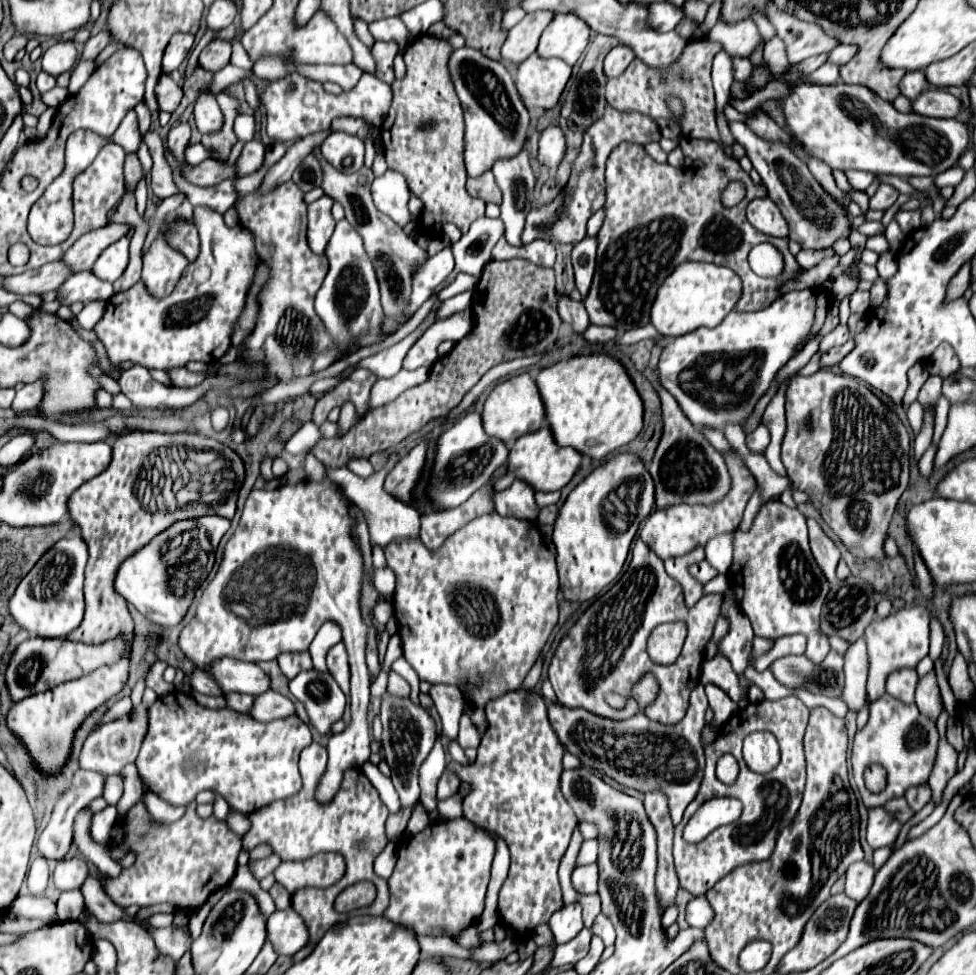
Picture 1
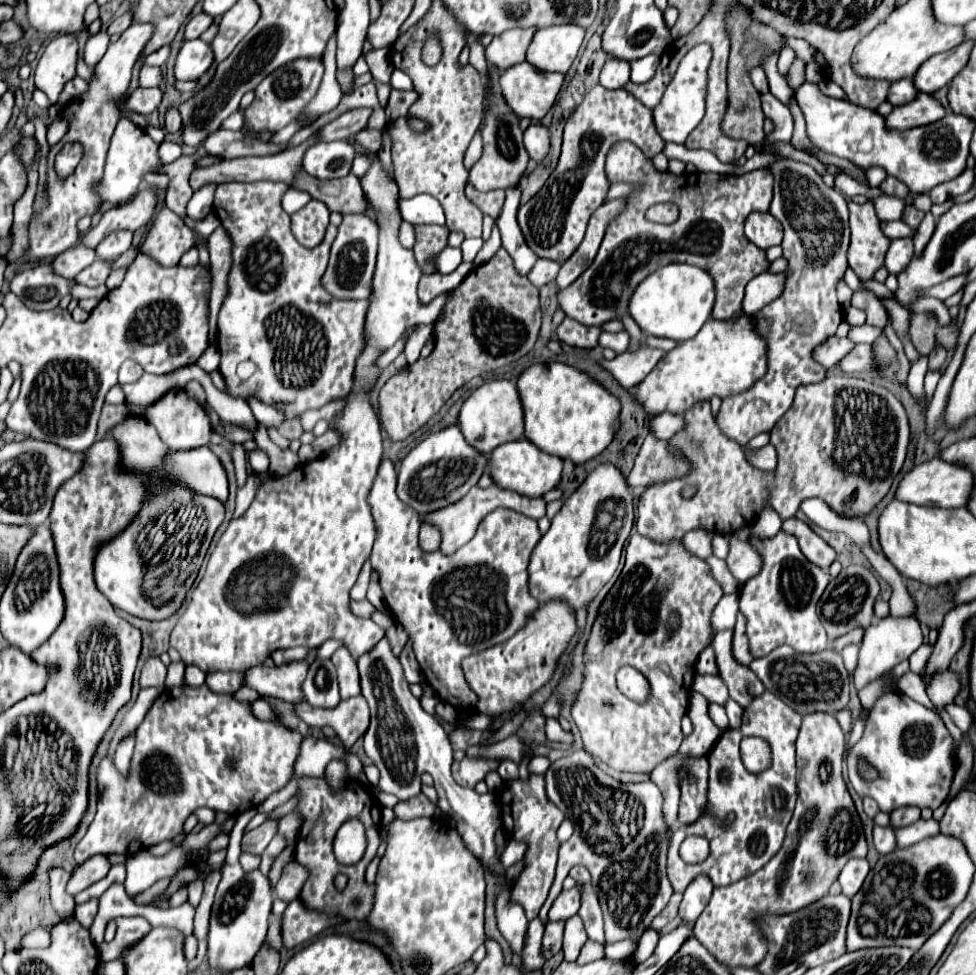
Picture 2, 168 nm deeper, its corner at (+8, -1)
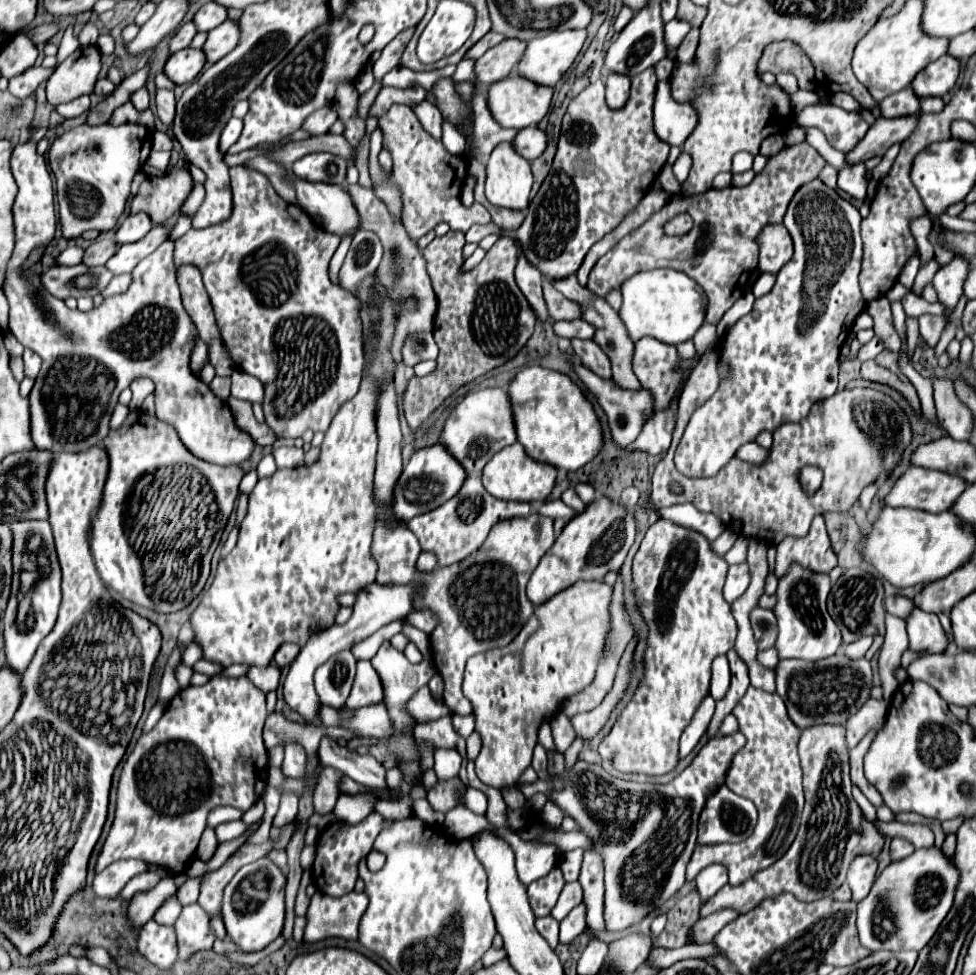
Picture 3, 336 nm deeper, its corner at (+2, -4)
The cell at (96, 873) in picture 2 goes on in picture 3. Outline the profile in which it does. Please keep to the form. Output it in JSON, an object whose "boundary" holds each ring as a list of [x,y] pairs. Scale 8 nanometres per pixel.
{"boundary":[[[119,860],[113,862],[111,866],[107,866],[101,874],[95,876],[93,880],[93,892],[95,896],[101,898],[115,898],[119,894],[119,890],[135,876],[147,872],[147,864],[139,862],[139,860]]]}

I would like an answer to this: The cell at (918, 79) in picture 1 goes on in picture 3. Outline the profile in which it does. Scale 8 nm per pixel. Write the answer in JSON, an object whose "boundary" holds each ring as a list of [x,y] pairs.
{"boundary":[[[911,86],[887,96],[885,100],[879,102],[881,114],[885,118],[895,118],[895,116],[907,116],[907,114],[919,114],[921,112],[921,104],[919,104],[919,96],[913,92]]]}

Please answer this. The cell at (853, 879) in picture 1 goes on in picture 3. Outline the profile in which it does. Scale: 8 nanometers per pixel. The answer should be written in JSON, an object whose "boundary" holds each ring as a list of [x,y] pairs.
{"boundary":[[[859,856],[851,862],[847,872],[847,884],[851,886],[855,902],[863,900],[869,894],[871,884],[875,880],[875,872],[877,872],[877,860],[873,856]]]}

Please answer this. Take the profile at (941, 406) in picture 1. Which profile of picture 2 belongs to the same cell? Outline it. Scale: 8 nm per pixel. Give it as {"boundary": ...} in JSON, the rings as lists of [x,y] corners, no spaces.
{"boundary":[[[928,371],[924,378],[924,389],[928,399],[931,399],[941,378],[940,371]]]}

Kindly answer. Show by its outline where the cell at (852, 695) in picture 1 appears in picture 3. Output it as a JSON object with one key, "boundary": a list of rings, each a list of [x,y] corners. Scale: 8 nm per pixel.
{"boundary":[[[867,636],[867,638],[859,638],[859,640],[855,640],[855,642],[851,642],[851,644],[847,644],[845,646],[845,654],[849,656],[849,658],[863,658],[863,654],[867,652],[867,648],[871,646],[871,638]]]}

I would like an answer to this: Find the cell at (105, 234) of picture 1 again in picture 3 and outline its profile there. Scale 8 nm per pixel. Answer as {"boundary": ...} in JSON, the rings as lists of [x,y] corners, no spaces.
{"boundary":[[[185,168],[165,172],[163,178],[147,176],[139,188],[139,194],[131,202],[131,214],[145,212],[151,218],[153,226],[159,226],[175,212],[179,212],[191,188],[193,180]]]}

